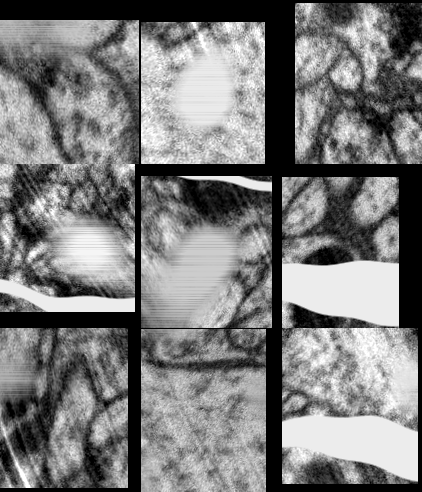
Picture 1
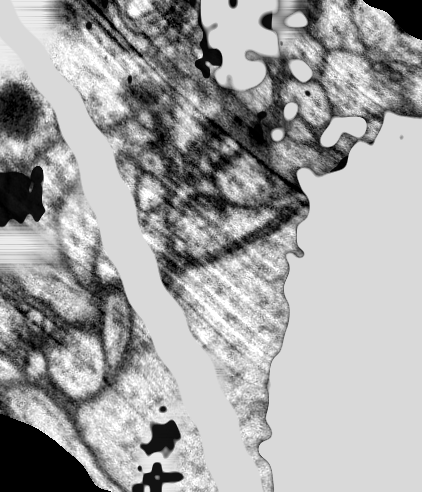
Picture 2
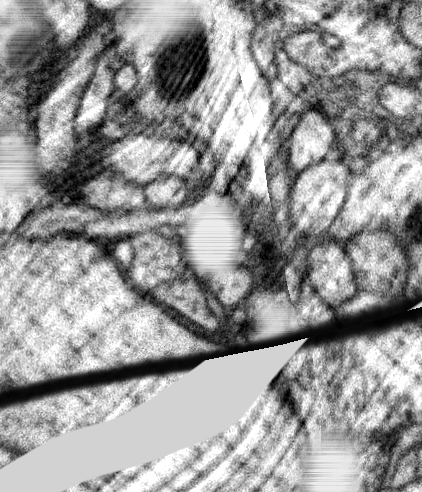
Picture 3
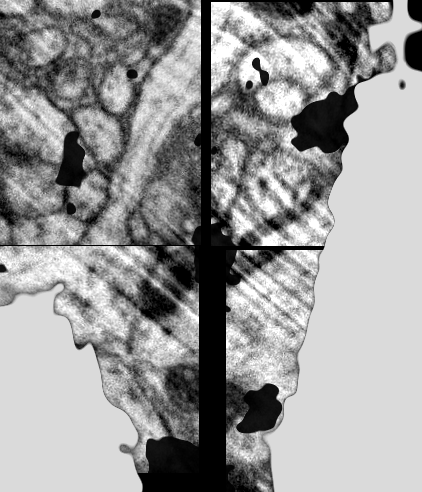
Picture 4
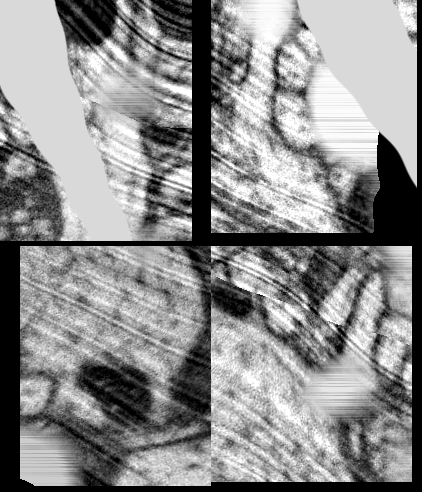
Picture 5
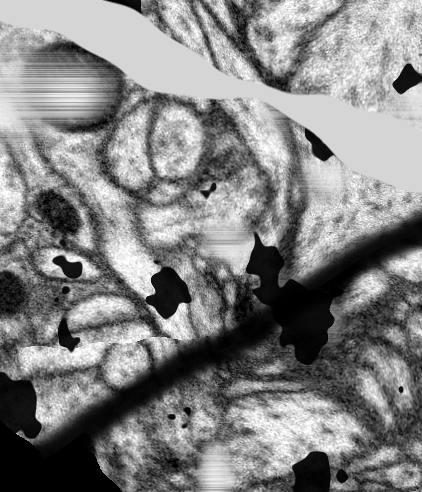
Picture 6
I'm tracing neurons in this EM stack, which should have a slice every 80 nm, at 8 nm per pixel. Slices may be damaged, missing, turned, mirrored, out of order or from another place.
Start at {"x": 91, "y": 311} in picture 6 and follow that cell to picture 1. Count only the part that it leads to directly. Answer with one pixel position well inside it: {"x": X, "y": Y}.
{"x": 211, "y": 318}

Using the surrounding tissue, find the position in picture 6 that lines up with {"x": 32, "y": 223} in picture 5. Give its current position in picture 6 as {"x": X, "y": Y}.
{"x": 190, "y": 261}

